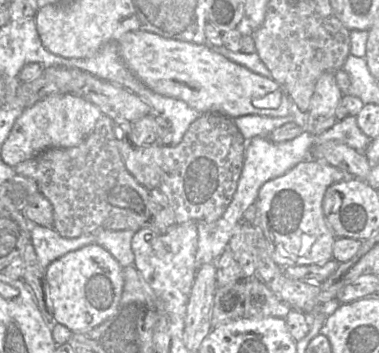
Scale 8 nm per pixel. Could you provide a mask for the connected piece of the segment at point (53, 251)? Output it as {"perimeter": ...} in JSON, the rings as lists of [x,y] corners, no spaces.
{"perimeter":[[[31,224],[31,243],[43,270],[54,260],[68,252],[95,243],[95,240],[96,233],[86,234],[77,238],[65,238],[52,227],[47,228],[38,224]]]}

